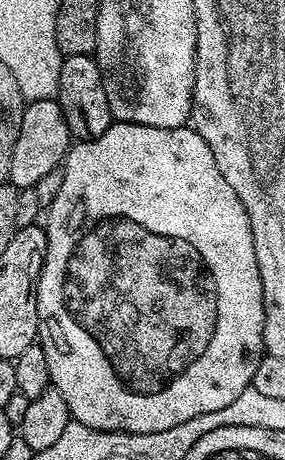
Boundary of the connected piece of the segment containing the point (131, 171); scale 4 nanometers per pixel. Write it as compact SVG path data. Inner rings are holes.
M114 122L107 130L103 130L103 134L90 140L74 143L63 161L63 186L59 194L55 194L55 202L47 205L43 227L49 245L41 277L37 283L37 334L43 354L47 354L50 385L57 388L59 394L63 394L63 402L67 402L67 410L76 423L104 432L155 434L159 430L171 430L171 426L180 426L182 422L188 422L190 418L195 418L199 414L211 414L211 410L223 410L223 406L235 402L235 398L239 398L239 394L243 394L243 390L252 385L255 366L259 366L265 352L265 335L263 334L265 303L263 302L263 282L259 274L259 262L255 262L255 242L251 238L251 222L247 218L247 210L243 210L243 202L239 202L239 194L231 190L227 178L223 178L223 174L219 171L219 166L215 163L215 154L211 154L211 146L207 146L207 142L203 142L203 138L193 131L192 127L160 128L159 126Z

